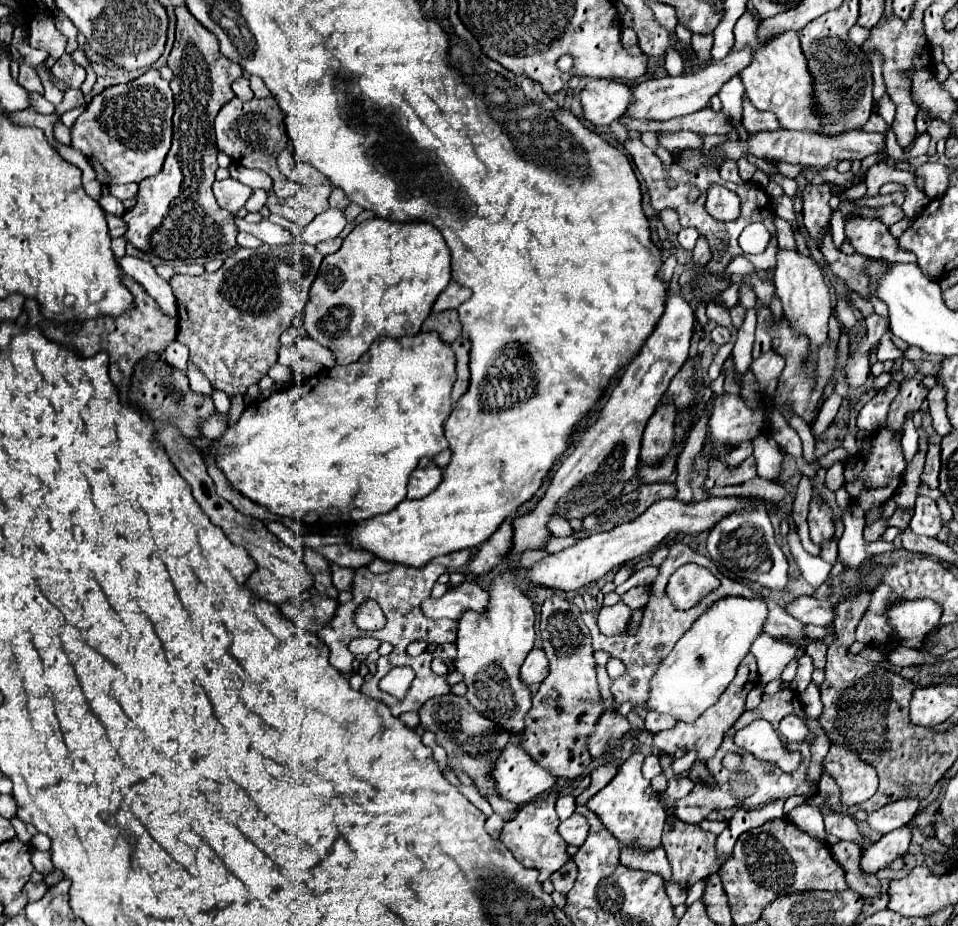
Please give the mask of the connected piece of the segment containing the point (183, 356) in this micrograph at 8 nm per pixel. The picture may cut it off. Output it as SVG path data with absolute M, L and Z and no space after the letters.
M174 340L174 342L170 342L170 344L166 346L164 354L166 354L168 364L172 364L172 366L176 366L176 368L180 368L180 370L186 370L186 362L188 362L188 348L186 348L184 344L180 344L178 340Z

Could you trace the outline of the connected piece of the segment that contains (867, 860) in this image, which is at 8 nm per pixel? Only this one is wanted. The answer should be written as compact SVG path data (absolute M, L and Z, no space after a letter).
M896 828L884 834L876 844L872 844L862 856L862 870L866 874L876 874L878 870L886 868L894 858L904 856L908 844L912 840L912 828Z

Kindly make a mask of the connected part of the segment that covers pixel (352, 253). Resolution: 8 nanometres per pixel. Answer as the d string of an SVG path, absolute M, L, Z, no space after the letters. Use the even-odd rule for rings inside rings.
M372 218L358 224L346 238L338 252L322 260L320 272L312 284L310 302L304 310L306 332L318 344L330 348L340 366L356 362L370 344L380 338L400 338L414 336L420 332L422 322L428 318L434 300L450 284L450 250L440 234L440 230L428 222L390 222L382 218ZM338 268L342 272L342 284L338 286Z

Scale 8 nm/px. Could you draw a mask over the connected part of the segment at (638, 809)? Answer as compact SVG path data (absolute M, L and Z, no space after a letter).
M632 754L620 768L618 768L618 774L610 780L608 786L604 786L598 794L594 794L590 800L588 800L588 810L594 812L600 822L606 826L606 830L620 842L620 848L632 848L632 850L638 850L638 852L648 852L648 850L654 850L660 846L660 836L662 836L662 828L664 828L664 820L666 820L666 812L662 808L662 802L660 802L660 796L650 788L650 782L642 776L640 768L642 768L642 762L644 762L644 756L642 754Z

